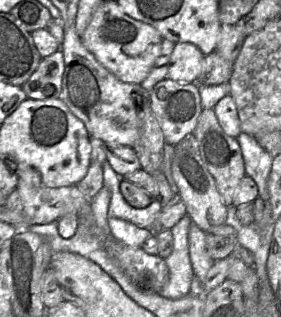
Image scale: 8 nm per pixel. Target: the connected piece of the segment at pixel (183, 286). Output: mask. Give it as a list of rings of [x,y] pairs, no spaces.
[[[185,215],[170,230],[173,236],[173,250],[165,258],[168,280],[160,290],[160,295],[168,299],[180,299],[195,289],[195,276],[189,256],[188,230],[191,218]]]

